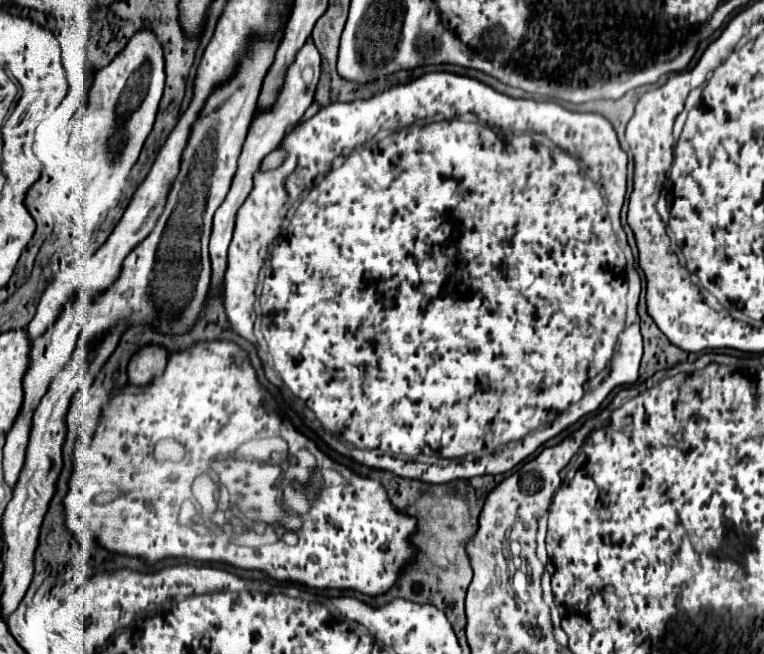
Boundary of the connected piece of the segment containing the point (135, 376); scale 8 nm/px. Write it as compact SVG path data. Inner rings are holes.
M144 345L138 349L128 363L128 381L132 385L146 385L150 379L160 375L166 367L168 351L162 345Z

